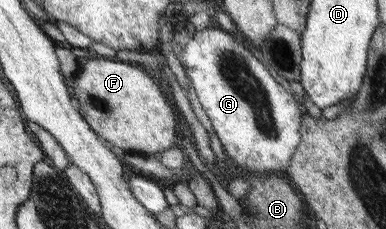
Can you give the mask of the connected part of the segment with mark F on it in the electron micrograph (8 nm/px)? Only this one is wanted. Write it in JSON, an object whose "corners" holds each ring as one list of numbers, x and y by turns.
{"corners":[[95,58,83,65,74,92,93,129,126,153,158,156,175,145,177,121,173,109,165,101,159,85,145,71,118,59]]}

